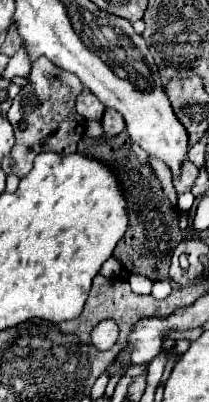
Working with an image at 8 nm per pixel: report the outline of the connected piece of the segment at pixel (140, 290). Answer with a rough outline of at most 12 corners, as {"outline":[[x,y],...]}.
{"outline":[[130,275],[132,291],[148,295],[152,291],[152,281],[146,275]]}

